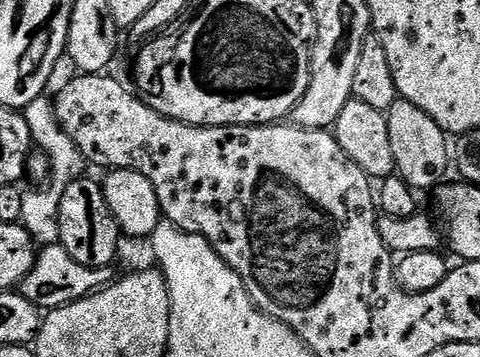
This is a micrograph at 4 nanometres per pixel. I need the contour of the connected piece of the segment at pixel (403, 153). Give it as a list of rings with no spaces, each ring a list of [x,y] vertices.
[[[400,99],[387,109],[386,114],[389,123],[389,144],[393,146],[395,173],[412,191],[434,190],[446,178],[443,176],[447,173],[447,165],[449,169],[448,134],[443,132],[432,117],[425,115],[425,111],[417,107],[417,103]]]

